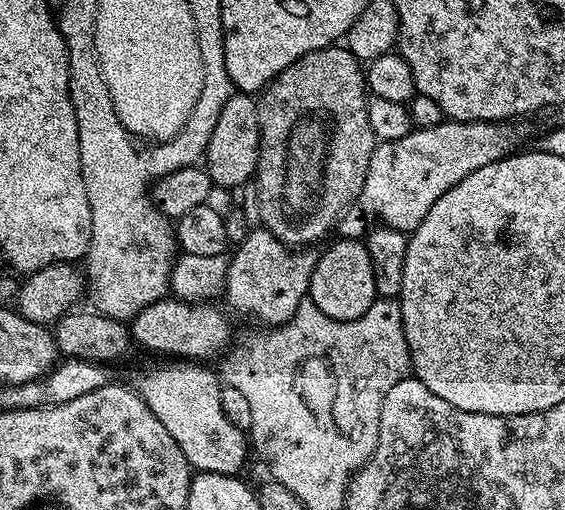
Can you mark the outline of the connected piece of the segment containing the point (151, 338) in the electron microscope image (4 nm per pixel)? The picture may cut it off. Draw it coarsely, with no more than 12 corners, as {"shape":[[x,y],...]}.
{"shape":[[158,300],[130,321],[159,358],[210,361],[233,340],[207,302]]}

